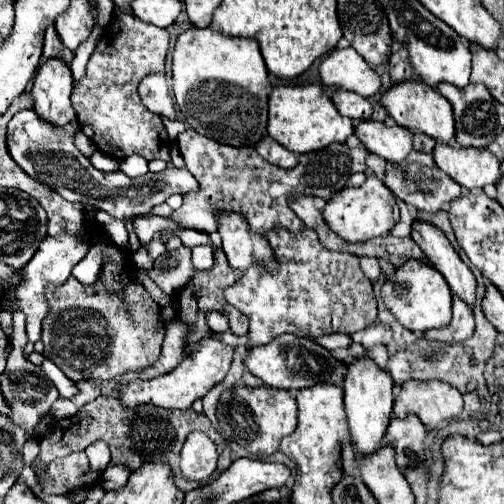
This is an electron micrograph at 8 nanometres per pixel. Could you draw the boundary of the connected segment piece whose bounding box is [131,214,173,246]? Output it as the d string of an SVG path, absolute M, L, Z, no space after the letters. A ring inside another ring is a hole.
M147 214L147 216L135 216L131 222L133 222L135 234L139 236L139 240L141 240L143 246L155 236L155 232L165 230L165 228L169 228L169 224L173 224L173 222L169 222L167 218L153 216L153 214Z

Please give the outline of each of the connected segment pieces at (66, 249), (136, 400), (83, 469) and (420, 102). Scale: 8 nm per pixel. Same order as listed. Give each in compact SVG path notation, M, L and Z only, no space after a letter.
M47 236L47 240L41 242L41 248L35 252L33 260L21 270L21 284L3 288L5 292L15 292L15 300L11 304L13 310L21 310L27 316L27 336L29 342L35 344L41 338L41 324L49 316L49 300L47 300L47 288L59 288L67 282L71 276L71 268L85 256L85 242L77 240L75 236L61 236L53 238Z
M203 338L201 342L185 348L185 356L173 372L169 372L165 376L157 376L153 380L129 382L121 400L125 400L125 404L129 404L131 408L133 408L133 404L155 404L161 408L187 410L187 408L191 408L191 404L197 398L203 398L215 384L219 384L225 378L231 362L233 362L233 352L235 350L231 346L223 344L217 338Z
M83 450L53 460L47 466L47 472L51 474L51 480L49 482L39 480L45 494L67 494L77 486L97 482L101 476L99 472L93 472L89 468L89 460Z
M411 80L411 82L401 82L391 86L383 98L381 104L387 108L387 112L393 116L393 120L411 130L411 132L423 132L427 136L431 136L437 142L443 144L453 144L455 142L455 116L453 116L453 108L449 104L449 100L445 100L435 88L429 88L427 84L421 84L419 80Z

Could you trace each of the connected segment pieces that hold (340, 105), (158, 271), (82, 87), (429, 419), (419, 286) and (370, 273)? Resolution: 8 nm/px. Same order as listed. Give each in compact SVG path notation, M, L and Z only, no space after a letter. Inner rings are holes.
M337 90L333 96L331 96L333 104L337 106L339 114L341 116L347 116L355 122L359 120L369 120L371 114L373 114L373 106L367 98L359 96L357 92L349 92L349 90Z
M181 246L179 250L173 250L163 256L159 256L153 262L153 270L149 270L149 276L163 292L175 292L177 288L183 288L197 270L191 262L191 250L187 246Z
M117 14L103 30L101 42L87 62L85 76L75 84L71 102L77 112L81 130L97 146L99 152L125 160L131 154L139 154L145 160L169 160L167 130L161 118L149 112L137 92L139 82L149 72L163 70L165 54L169 46L169 34L163 28L145 24L131 14Z
M409 382L409 384L403 384L403 388L399 390L397 398L395 398L395 408L393 408L393 414L397 418L405 418L407 414L415 414L421 418L421 422L427 426L427 428L437 428L445 422L451 422L455 420L459 414L463 412L463 396L457 388L445 384L445 382Z
M409 260L409 264L395 270L395 276L383 284L381 294L399 324L411 332L421 334L431 328L447 328L451 322L451 290L445 278L429 264Z
M361 258L361 268L363 268L365 276L367 276L371 282L377 282L377 280L379 280L381 270L379 270L377 258Z

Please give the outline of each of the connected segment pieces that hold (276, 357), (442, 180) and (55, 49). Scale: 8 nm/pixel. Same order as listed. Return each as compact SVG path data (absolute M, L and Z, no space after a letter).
M289 334L289 336L277 336L277 340L261 348L253 348L245 356L245 368L253 376L263 380L263 384L267 386L283 388L283 390L301 390L301 388L313 388L315 384L327 384L331 380L343 382L349 366L343 360L335 358L321 344Z
M415 150L401 164L389 164L387 162L387 172L385 172L383 182L405 204L411 204L417 210L429 212L429 214L441 212L443 208L447 208L453 200L457 200L461 196L461 186L455 180L451 180L443 170L437 168L433 156L423 154L423 152L415 152Z
M49 26L47 32L45 32L45 46L43 46L43 58L61 58L65 62L71 62L73 60L73 52L61 42L61 38L57 36L57 30L55 26Z

